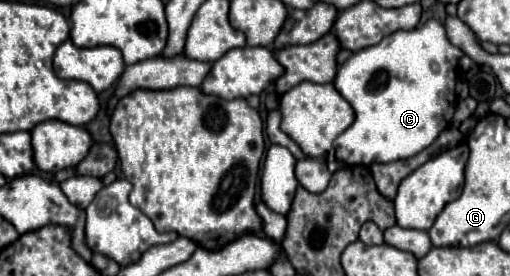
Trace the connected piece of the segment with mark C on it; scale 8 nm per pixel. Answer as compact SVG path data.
M427 20L425 24L413 30L397 30L375 46L363 48L347 58L347 62L337 70L333 80L335 90L351 104L355 110L355 122L337 136L335 150L337 158L347 164L373 164L373 162L393 162L411 158L417 152L425 150L449 124L447 116L451 114L455 100L455 82L457 82L457 64L463 56L463 50L453 46L447 40L445 28L437 20Z

